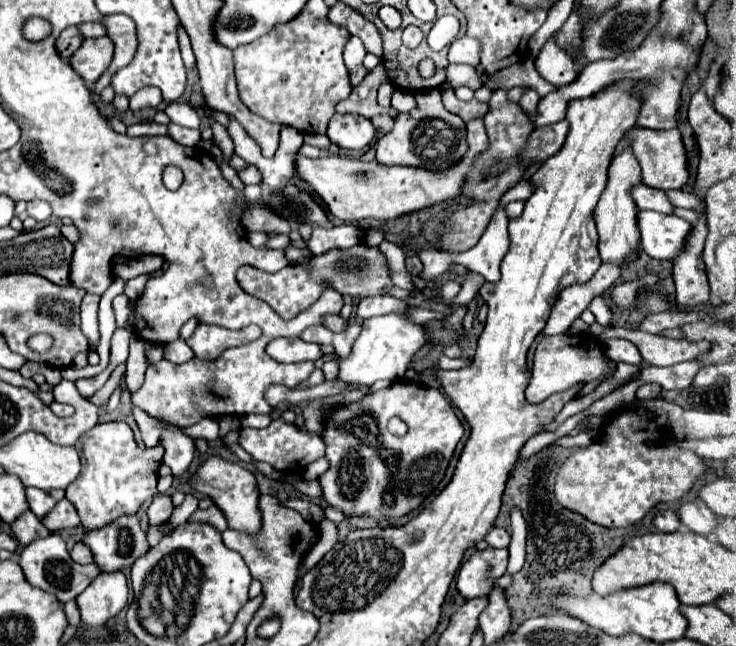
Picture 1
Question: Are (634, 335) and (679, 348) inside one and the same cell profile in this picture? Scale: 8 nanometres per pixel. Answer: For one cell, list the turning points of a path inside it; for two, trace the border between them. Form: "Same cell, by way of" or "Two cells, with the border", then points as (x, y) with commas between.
Same cell, by way of (667, 354)

